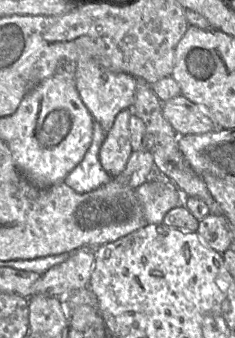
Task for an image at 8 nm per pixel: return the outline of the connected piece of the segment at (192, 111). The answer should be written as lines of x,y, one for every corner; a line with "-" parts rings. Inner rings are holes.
182,95
163,102
162,113
179,136
204,134
217,129
204,109

